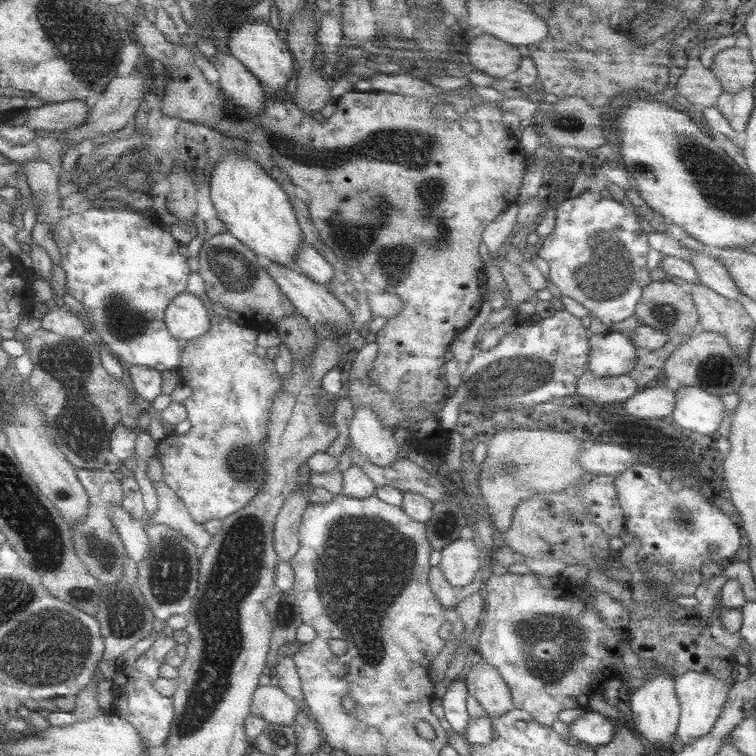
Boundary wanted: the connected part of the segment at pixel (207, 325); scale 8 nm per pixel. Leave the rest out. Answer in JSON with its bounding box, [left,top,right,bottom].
[167,292,213,344]

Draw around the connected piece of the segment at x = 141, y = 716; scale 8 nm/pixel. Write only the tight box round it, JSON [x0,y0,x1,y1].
[113,634,179,748]

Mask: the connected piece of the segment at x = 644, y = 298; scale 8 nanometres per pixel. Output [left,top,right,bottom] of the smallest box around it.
[633,280,699,340]

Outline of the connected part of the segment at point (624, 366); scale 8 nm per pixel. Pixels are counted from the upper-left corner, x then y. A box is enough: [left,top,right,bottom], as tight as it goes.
[587,328,635,378]

